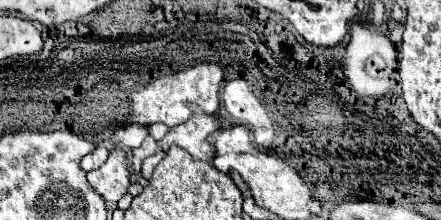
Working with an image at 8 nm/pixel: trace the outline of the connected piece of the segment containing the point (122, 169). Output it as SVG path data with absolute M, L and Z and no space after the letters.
M115 148L101 168L87 172L87 180L105 202L117 204L129 192L131 184L125 152Z

